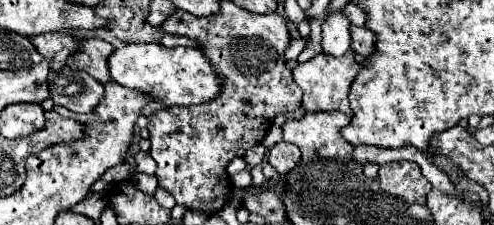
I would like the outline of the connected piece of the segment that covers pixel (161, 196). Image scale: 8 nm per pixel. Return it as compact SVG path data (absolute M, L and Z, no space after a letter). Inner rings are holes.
M158 186L154 196L163 208L172 209L176 205L175 199L160 186Z

